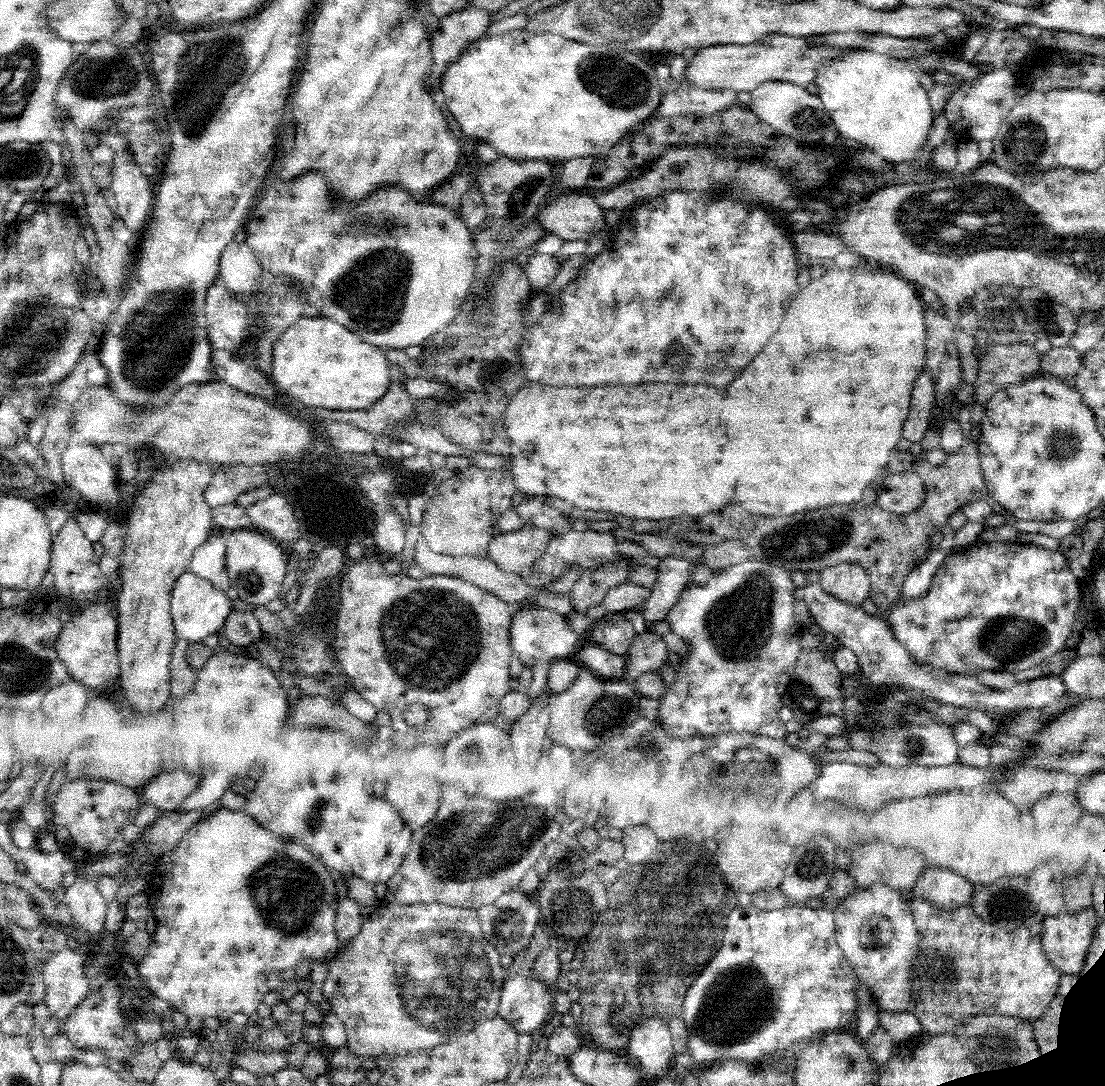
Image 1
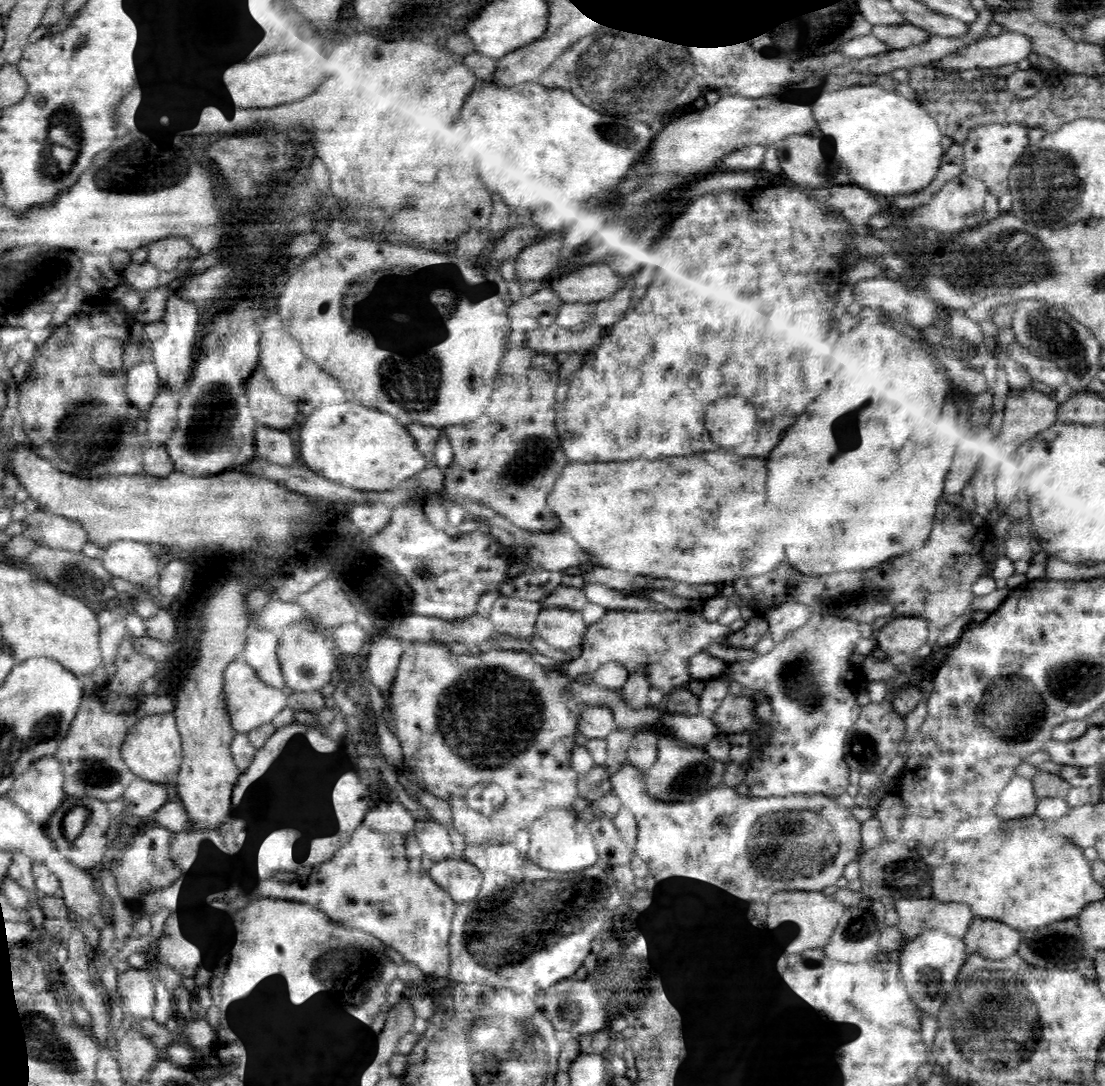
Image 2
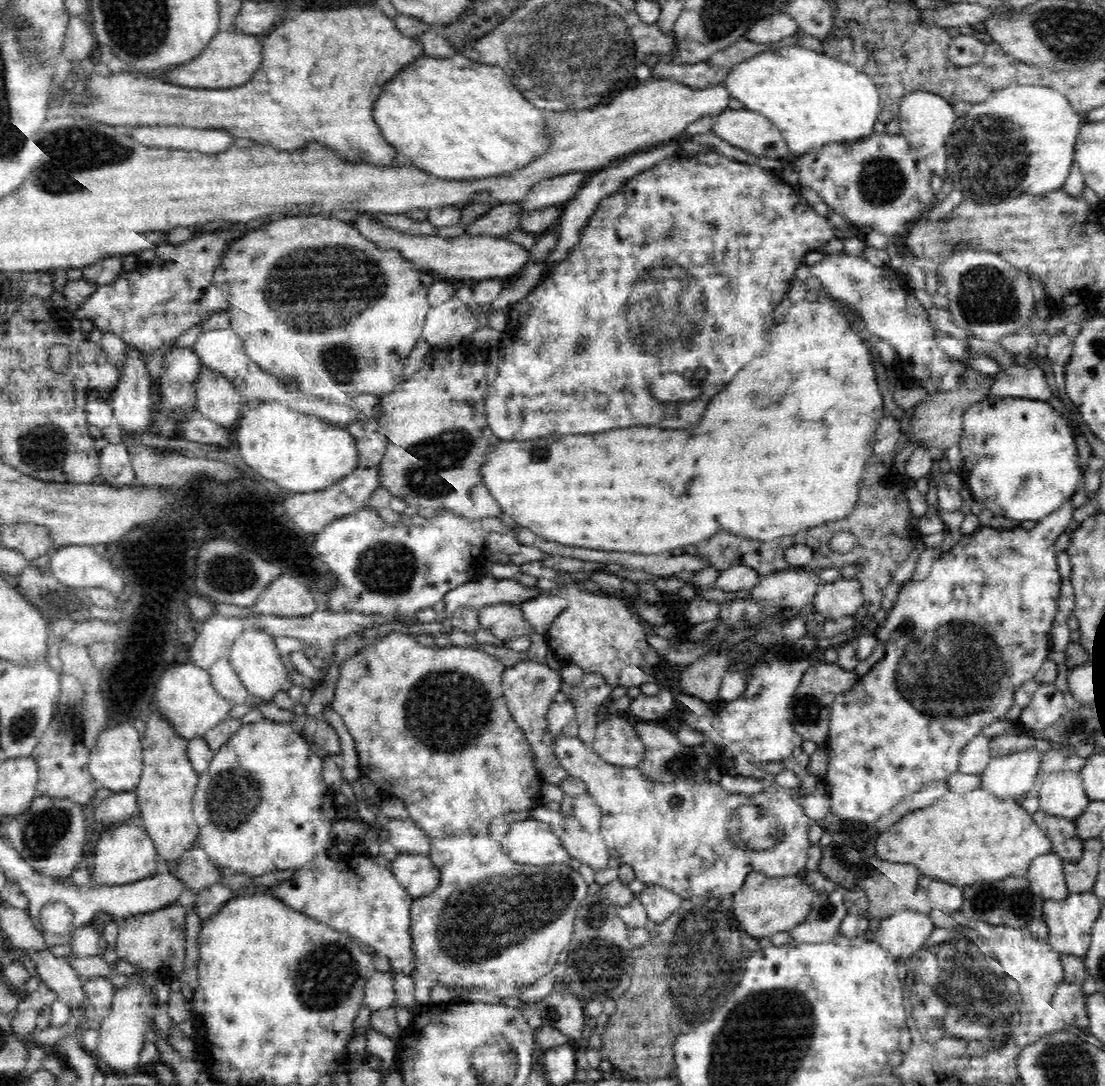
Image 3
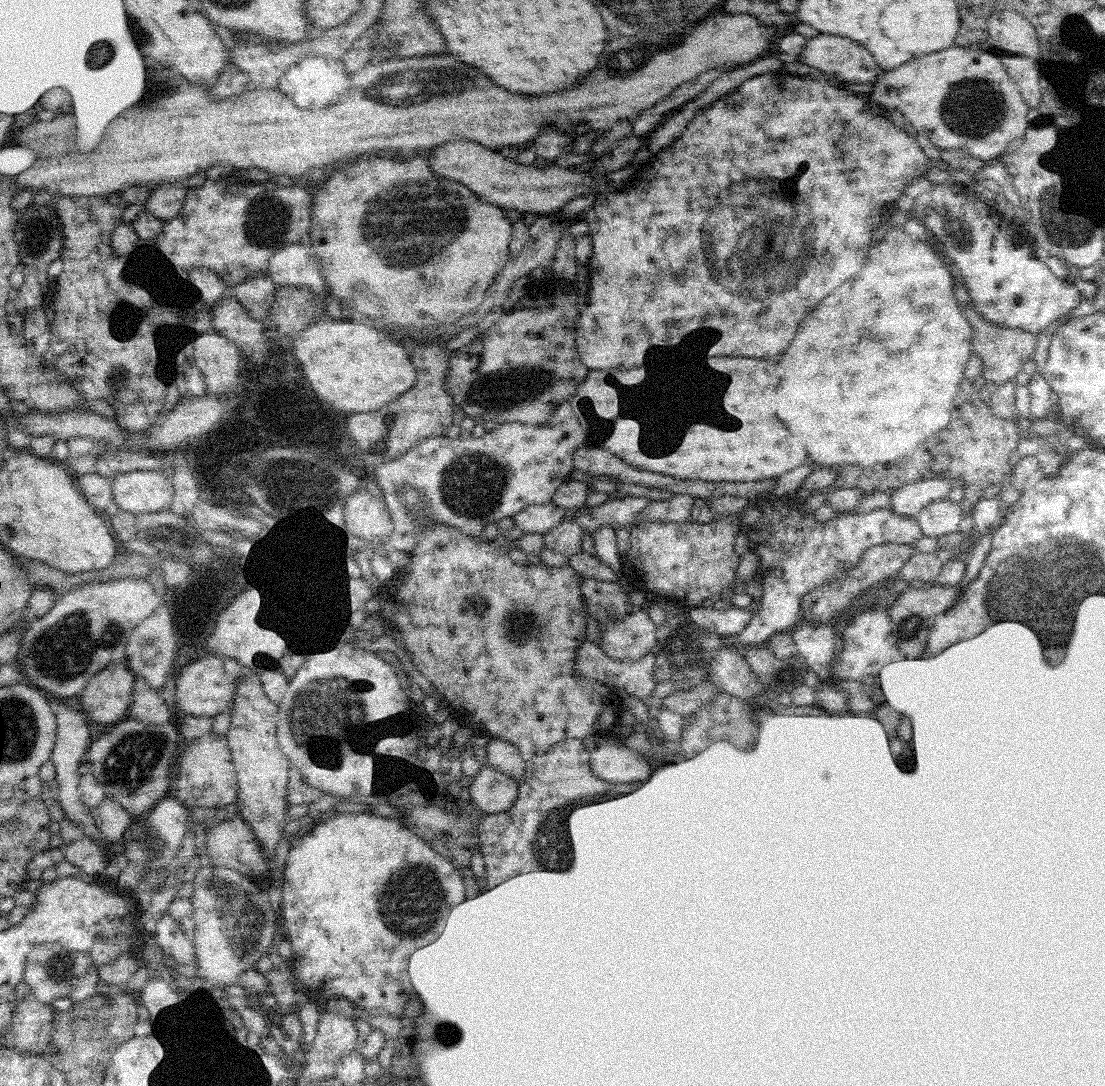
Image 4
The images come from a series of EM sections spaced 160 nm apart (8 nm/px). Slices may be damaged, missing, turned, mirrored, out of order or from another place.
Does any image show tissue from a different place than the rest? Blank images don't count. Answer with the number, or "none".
none

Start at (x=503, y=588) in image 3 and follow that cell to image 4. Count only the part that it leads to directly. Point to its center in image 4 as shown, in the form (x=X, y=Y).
(x=537, y=518)

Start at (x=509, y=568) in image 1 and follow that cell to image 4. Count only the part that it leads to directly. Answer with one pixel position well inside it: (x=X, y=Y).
(x=566, y=539)

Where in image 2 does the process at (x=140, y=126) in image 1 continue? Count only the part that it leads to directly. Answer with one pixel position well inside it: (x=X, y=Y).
(x=165, y=255)

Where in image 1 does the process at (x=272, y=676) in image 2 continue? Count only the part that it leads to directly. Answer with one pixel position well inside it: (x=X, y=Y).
(x=209, y=561)

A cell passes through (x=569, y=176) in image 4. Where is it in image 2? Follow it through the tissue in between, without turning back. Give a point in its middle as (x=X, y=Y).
(x=593, y=283)

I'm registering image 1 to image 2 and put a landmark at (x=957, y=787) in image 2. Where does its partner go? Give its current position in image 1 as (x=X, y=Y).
(x=888, y=737)

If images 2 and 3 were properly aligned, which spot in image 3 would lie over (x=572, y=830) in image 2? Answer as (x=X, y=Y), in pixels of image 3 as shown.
(x=539, y=819)

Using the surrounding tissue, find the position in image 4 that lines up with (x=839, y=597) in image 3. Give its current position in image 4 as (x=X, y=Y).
(x=937, y=518)

